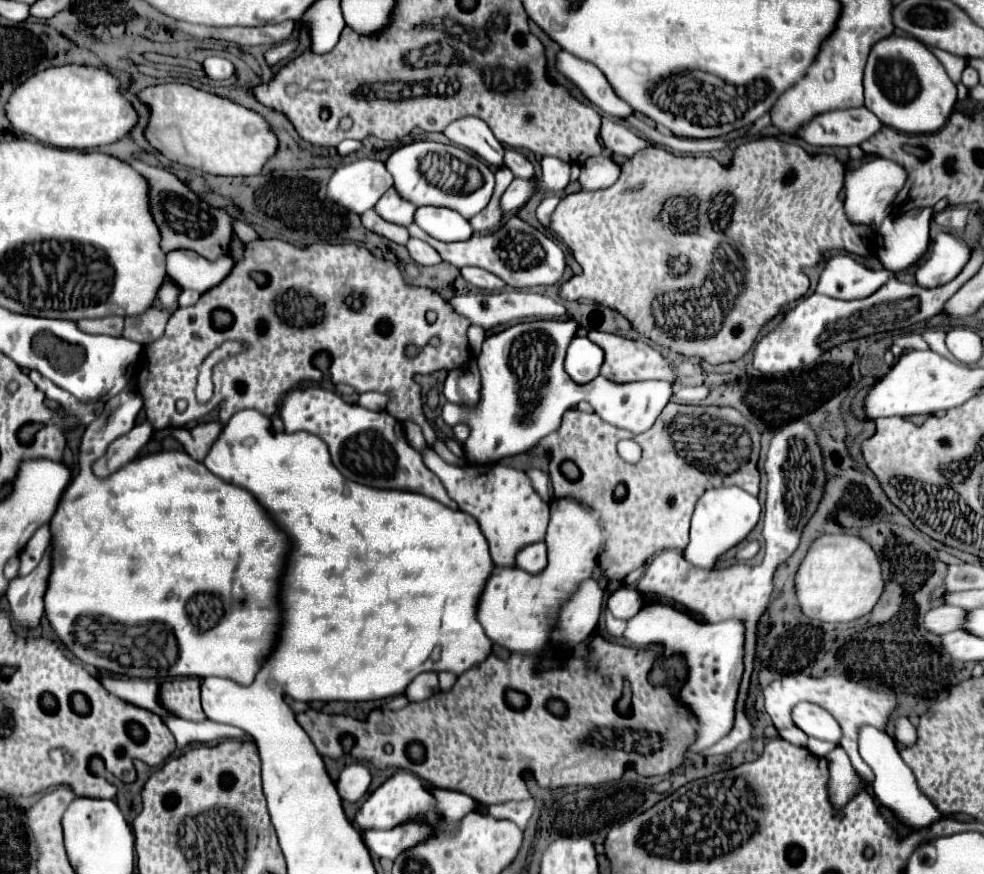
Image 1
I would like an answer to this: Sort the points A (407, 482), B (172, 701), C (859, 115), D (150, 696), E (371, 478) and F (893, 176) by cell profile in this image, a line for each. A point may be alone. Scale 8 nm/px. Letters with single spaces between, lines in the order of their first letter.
A E
B
C
D
F

